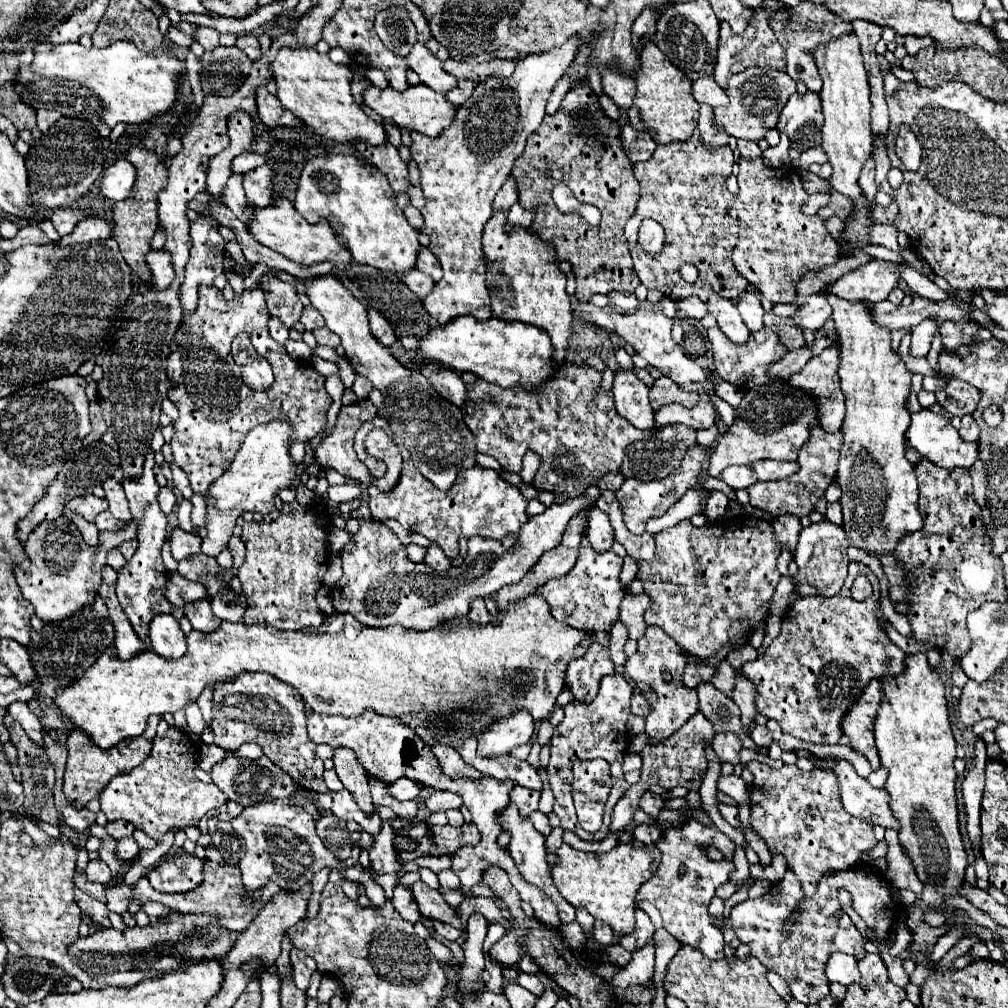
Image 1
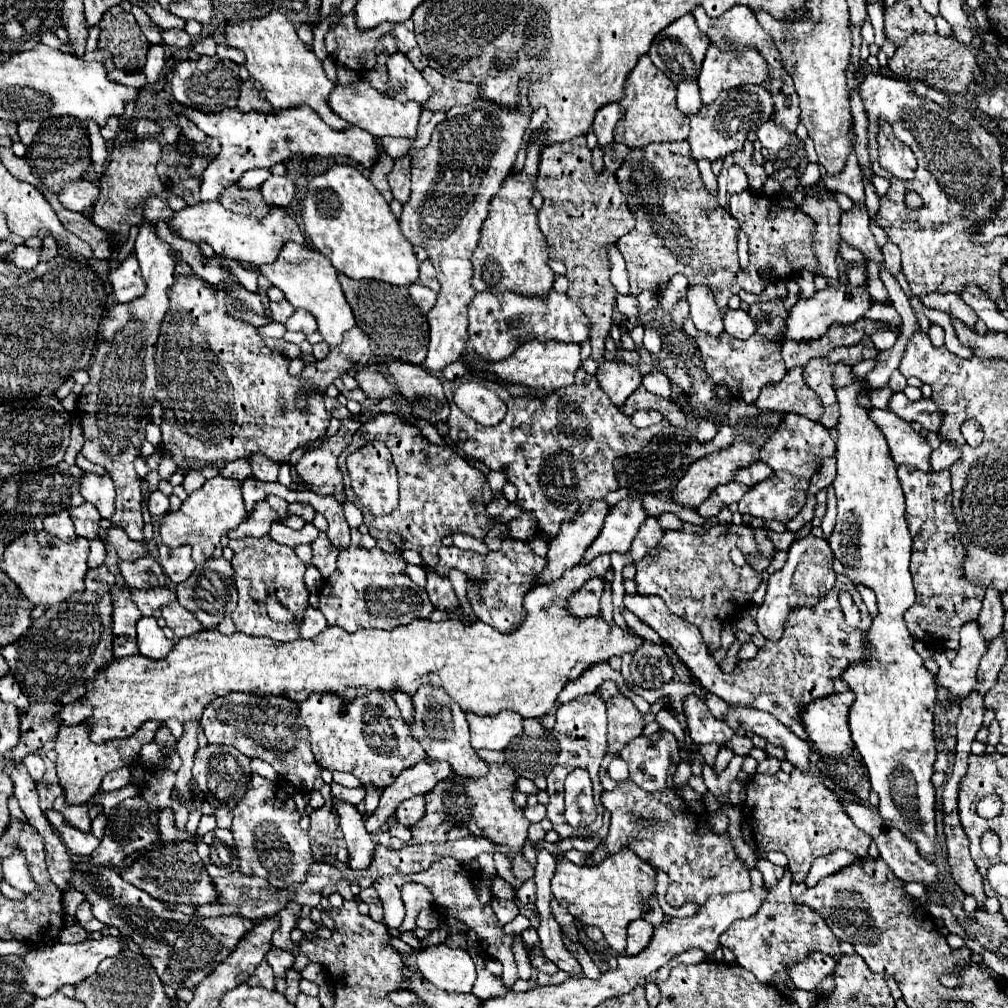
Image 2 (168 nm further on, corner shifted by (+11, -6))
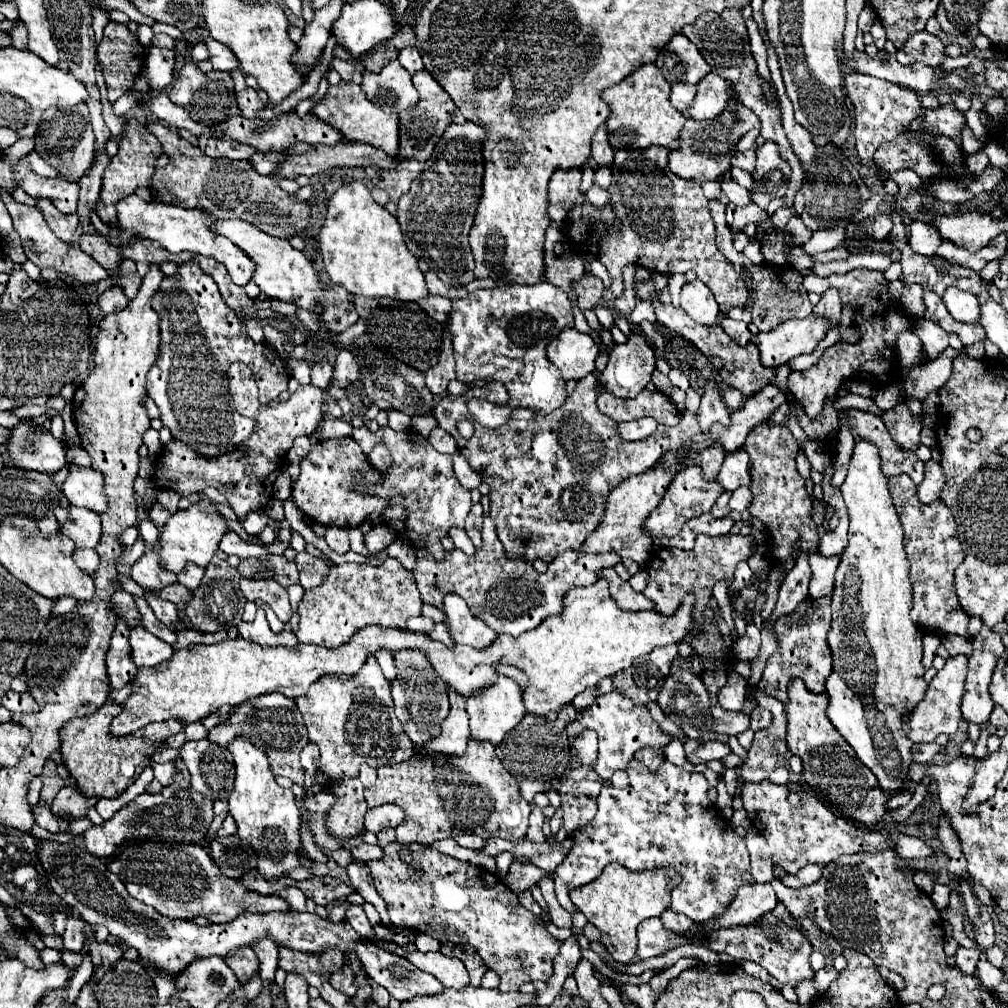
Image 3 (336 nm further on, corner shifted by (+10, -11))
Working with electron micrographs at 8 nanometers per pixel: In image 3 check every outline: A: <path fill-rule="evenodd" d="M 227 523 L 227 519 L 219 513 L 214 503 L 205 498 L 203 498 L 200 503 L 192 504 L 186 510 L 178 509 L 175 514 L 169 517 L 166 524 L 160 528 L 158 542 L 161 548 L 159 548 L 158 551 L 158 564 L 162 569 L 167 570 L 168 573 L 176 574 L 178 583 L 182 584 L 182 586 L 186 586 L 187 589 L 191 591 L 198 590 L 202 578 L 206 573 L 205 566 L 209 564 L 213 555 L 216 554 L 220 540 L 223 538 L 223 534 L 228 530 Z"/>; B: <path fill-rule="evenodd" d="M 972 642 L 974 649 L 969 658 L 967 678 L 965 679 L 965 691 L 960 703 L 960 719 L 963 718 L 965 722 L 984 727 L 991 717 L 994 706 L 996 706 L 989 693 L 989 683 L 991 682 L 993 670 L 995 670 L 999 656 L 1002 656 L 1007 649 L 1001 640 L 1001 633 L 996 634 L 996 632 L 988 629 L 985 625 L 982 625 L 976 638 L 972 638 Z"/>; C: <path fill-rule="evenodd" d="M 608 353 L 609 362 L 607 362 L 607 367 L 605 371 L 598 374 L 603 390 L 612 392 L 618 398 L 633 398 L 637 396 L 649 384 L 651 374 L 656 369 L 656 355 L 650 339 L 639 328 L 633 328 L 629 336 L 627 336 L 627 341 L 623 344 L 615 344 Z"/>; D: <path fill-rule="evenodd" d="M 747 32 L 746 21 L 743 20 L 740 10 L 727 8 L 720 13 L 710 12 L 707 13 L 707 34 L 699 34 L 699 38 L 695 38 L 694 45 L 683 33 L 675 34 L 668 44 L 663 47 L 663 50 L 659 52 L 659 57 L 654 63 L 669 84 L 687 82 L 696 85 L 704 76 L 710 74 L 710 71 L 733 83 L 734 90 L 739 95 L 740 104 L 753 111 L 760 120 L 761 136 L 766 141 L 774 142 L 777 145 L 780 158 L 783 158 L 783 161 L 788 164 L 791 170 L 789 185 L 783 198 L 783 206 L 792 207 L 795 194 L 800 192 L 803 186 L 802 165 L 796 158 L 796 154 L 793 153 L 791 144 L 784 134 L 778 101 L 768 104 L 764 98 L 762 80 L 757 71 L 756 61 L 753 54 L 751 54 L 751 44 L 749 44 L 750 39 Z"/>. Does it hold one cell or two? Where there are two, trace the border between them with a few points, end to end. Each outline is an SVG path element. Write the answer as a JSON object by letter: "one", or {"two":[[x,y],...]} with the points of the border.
{"A":{"two":[[204,566],[188,562],[178,575]]},"B":"one","C":"one","D":{"two":[[694,44],[705,59],[710,70]]}}

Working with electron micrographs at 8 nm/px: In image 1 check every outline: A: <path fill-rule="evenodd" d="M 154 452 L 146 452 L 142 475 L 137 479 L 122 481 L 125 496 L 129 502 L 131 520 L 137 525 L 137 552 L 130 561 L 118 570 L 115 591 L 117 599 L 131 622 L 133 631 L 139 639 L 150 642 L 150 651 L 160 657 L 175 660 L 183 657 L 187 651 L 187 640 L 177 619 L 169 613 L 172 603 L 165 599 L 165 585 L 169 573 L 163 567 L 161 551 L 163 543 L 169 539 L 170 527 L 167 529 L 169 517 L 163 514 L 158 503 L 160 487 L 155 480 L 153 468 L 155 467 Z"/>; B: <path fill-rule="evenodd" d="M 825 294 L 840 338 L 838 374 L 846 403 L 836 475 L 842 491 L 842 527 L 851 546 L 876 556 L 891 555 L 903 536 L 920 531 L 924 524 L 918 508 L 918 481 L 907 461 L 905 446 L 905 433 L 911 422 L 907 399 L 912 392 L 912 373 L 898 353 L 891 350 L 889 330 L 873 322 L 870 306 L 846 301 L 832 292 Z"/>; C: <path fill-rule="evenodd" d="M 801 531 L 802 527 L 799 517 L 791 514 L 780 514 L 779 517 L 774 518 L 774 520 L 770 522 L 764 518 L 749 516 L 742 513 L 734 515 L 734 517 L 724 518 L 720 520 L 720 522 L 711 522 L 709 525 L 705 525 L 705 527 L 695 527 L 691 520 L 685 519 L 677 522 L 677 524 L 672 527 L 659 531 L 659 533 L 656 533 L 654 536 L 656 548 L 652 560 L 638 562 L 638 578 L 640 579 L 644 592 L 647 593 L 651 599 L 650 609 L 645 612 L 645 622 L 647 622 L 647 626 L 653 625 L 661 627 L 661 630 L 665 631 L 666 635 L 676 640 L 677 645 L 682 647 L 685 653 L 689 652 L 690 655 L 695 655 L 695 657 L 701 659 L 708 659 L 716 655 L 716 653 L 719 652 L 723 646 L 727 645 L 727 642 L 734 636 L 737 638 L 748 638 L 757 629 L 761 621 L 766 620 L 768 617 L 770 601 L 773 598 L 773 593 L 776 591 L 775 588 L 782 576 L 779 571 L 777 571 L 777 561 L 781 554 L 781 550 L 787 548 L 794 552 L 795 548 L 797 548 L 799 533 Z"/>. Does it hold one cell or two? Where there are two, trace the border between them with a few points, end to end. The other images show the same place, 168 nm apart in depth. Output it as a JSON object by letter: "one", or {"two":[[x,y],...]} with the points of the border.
{"A":{"two":[[168,613],[158,613],[148,623],[148,640]]},"B":"one","C":{"two":[[772,522],[773,537],[782,548]]}}

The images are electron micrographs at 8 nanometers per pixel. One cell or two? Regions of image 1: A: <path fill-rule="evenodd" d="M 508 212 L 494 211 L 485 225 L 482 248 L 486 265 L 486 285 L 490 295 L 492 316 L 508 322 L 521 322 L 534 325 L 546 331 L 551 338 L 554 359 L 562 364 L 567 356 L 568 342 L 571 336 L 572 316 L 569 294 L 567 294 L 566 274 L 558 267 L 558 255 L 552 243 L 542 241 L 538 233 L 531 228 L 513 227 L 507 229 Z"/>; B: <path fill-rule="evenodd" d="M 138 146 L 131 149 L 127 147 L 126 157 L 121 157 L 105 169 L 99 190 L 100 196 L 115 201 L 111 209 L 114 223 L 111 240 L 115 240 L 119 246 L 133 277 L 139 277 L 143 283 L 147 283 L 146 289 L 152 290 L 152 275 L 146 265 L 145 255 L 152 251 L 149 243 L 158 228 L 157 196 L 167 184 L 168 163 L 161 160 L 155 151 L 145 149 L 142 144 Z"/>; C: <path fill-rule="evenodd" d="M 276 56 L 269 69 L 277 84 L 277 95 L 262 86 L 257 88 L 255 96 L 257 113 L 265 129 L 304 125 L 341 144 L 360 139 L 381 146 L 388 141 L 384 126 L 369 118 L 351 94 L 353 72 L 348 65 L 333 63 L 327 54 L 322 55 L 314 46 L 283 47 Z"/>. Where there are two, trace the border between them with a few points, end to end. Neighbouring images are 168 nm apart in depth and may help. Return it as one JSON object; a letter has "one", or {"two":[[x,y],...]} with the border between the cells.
{"A":"one","B":{"two":[[125,157],[133,165],[135,181],[128,197],[115,202]]},"C":{"two":[[276,96],[289,109],[303,124]]}}

